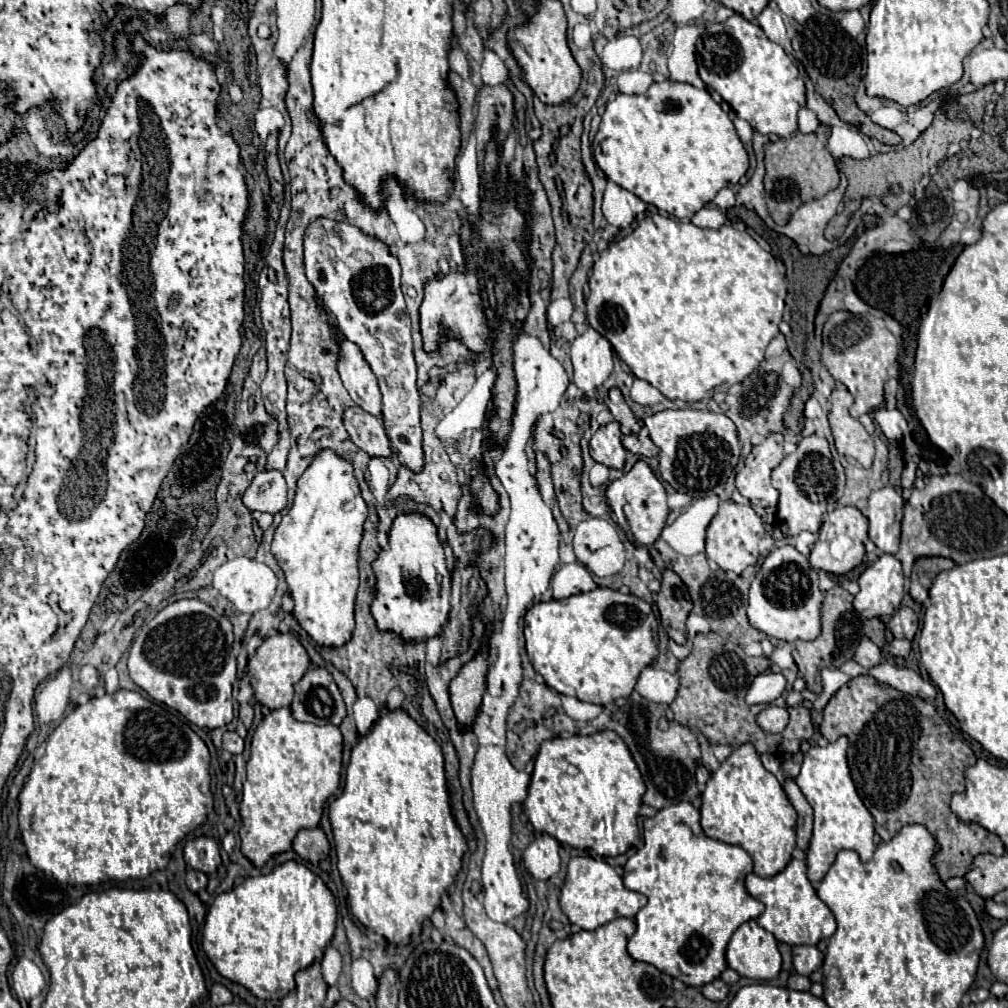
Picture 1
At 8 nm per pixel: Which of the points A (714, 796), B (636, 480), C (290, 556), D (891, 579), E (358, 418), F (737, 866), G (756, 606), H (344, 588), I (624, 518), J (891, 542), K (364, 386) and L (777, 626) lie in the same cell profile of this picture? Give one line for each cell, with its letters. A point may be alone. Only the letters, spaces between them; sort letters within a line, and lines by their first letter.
A
B I
C H
D
E
F
G L
J
K

